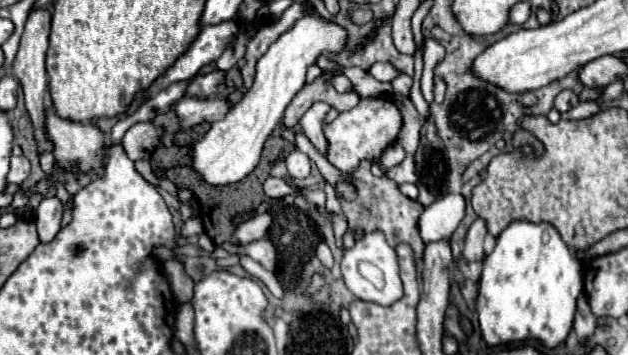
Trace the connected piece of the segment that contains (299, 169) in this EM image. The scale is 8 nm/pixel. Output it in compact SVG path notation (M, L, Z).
M293 150L293 152L285 158L285 164L287 164L289 176L293 176L293 178L307 178L307 176L309 176L311 162L309 162L307 154L303 154L303 152L299 152L299 150Z

